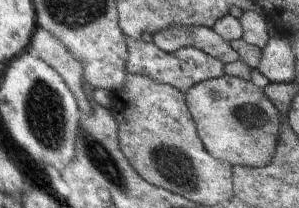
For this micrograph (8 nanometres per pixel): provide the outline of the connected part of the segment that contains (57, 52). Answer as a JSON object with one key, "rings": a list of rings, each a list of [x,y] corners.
{"rings":[[[37,26],[35,29],[30,45],[39,53],[40,59],[60,74],[60,77],[76,97],[80,111],[90,116],[92,114],[92,104],[83,92],[83,70],[80,62],[66,50],[64,44],[60,44],[42,26]]]}

